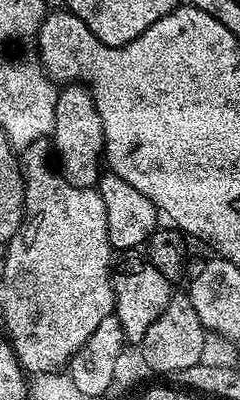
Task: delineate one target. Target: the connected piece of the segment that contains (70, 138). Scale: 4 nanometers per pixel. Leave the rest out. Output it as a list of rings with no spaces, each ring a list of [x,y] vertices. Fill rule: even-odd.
[[[69,84],[58,89],[51,146],[55,151],[56,161],[57,158],[61,161],[60,173],[64,174],[68,182],[79,188],[96,187],[97,179],[103,173],[105,137],[103,120],[99,120],[99,112],[86,87],[80,84]]]

